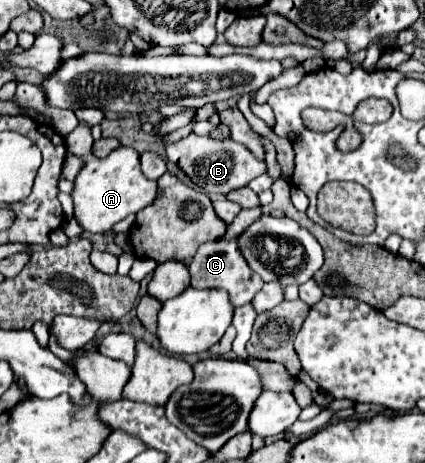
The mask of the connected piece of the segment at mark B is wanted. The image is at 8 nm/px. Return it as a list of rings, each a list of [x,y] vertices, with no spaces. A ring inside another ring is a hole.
[[[190,132],[178,142],[166,144],[166,156],[170,162],[178,164],[196,186],[200,186],[208,194],[228,194],[232,190],[244,188],[248,186],[250,180],[266,172],[266,162],[258,160],[244,144],[234,142],[232,138],[214,140],[214,138],[198,136]]]

